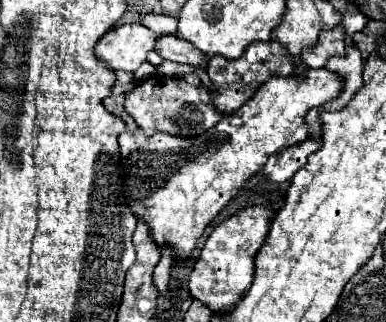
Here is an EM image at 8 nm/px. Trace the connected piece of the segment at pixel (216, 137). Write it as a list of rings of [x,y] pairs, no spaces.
[[[326,67],[308,69],[308,79],[302,81],[292,77],[268,79],[256,91],[256,95],[248,103],[244,103],[244,107],[240,107],[240,111],[232,113],[232,117],[224,117],[216,127],[212,127],[198,139],[184,139],[166,133],[154,133],[152,137],[146,137],[142,129],[124,131],[118,137],[118,143],[122,151],[122,187],[130,209],[136,213],[136,217],[144,219],[150,225],[152,237],[160,247],[164,245],[164,241],[170,241],[176,259],[190,255],[204,227],[240,191],[246,179],[252,177],[268,161],[272,153],[308,139],[310,133],[308,125],[304,123],[306,113],[312,107],[336,99],[340,91],[344,91],[344,79],[340,79],[334,71],[328,71]]]

